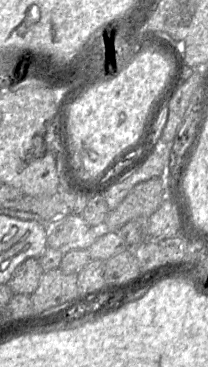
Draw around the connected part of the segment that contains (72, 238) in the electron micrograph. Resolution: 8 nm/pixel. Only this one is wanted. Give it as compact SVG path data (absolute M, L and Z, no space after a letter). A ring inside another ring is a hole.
M80 214L59 216L46 223L47 247L65 254L71 250L88 249L99 230L92 228Z

